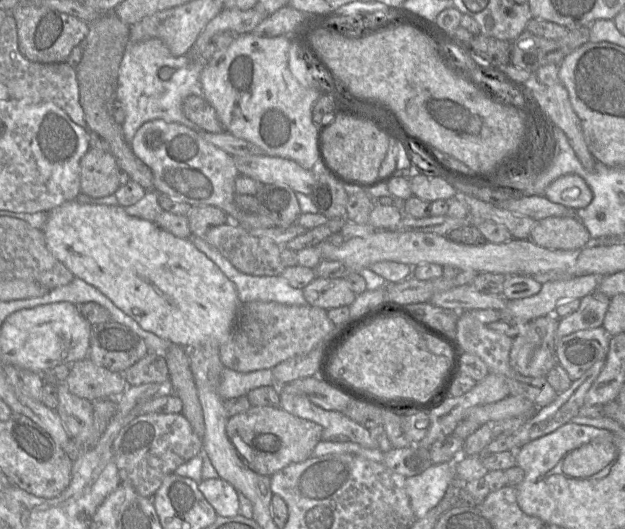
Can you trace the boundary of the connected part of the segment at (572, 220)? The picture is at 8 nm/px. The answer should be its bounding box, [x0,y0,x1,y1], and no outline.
[529,217,591,249]

